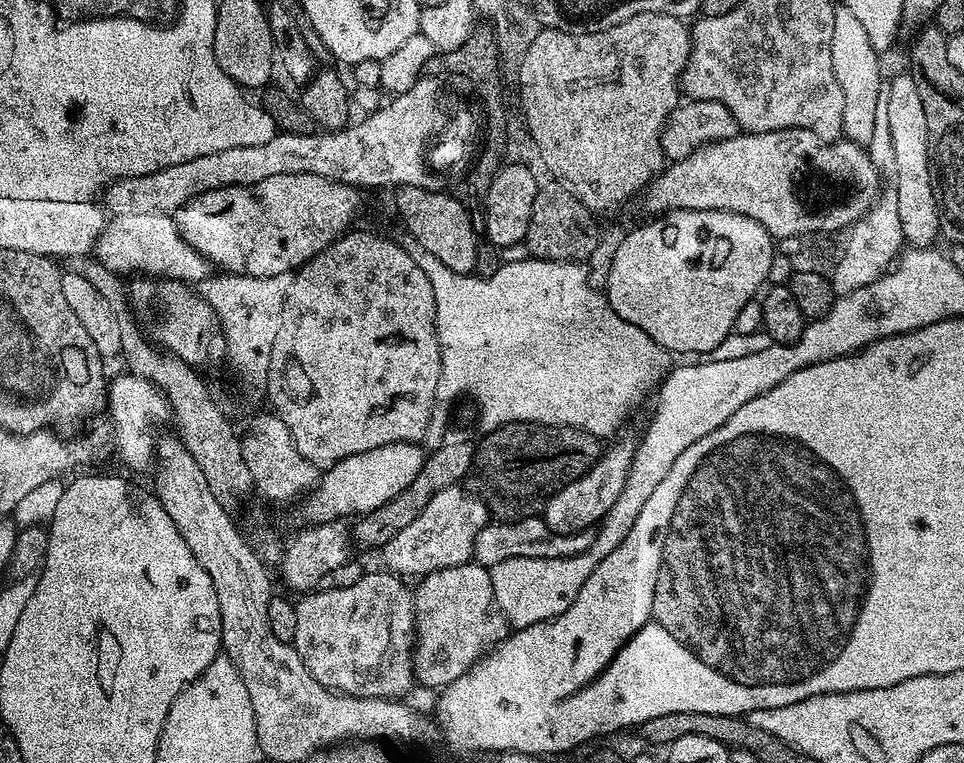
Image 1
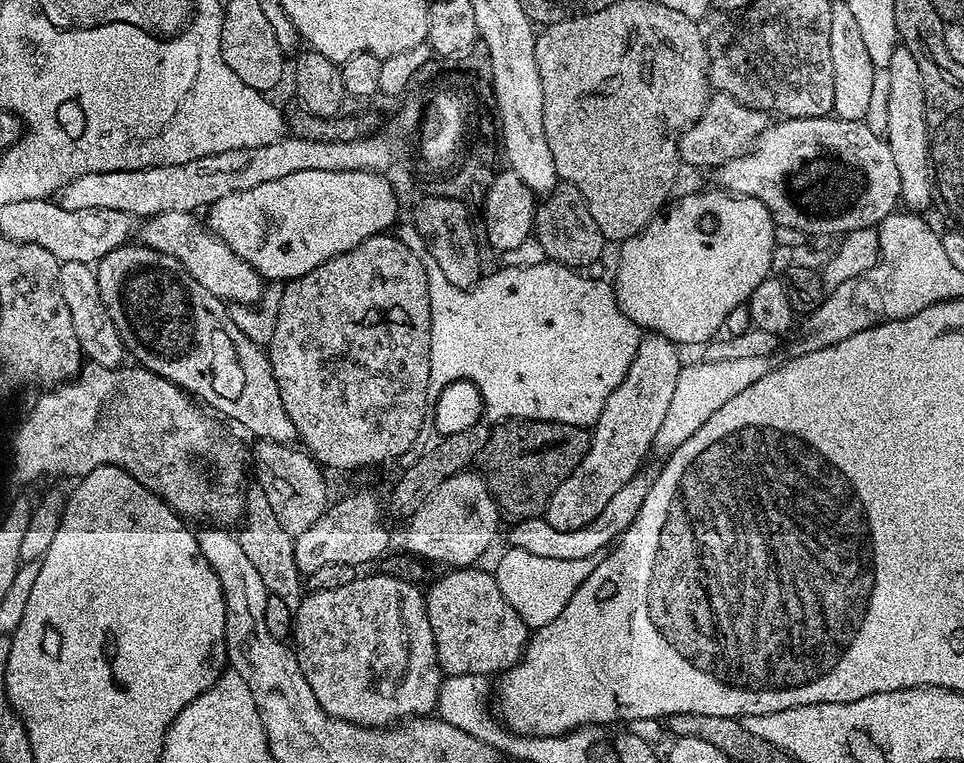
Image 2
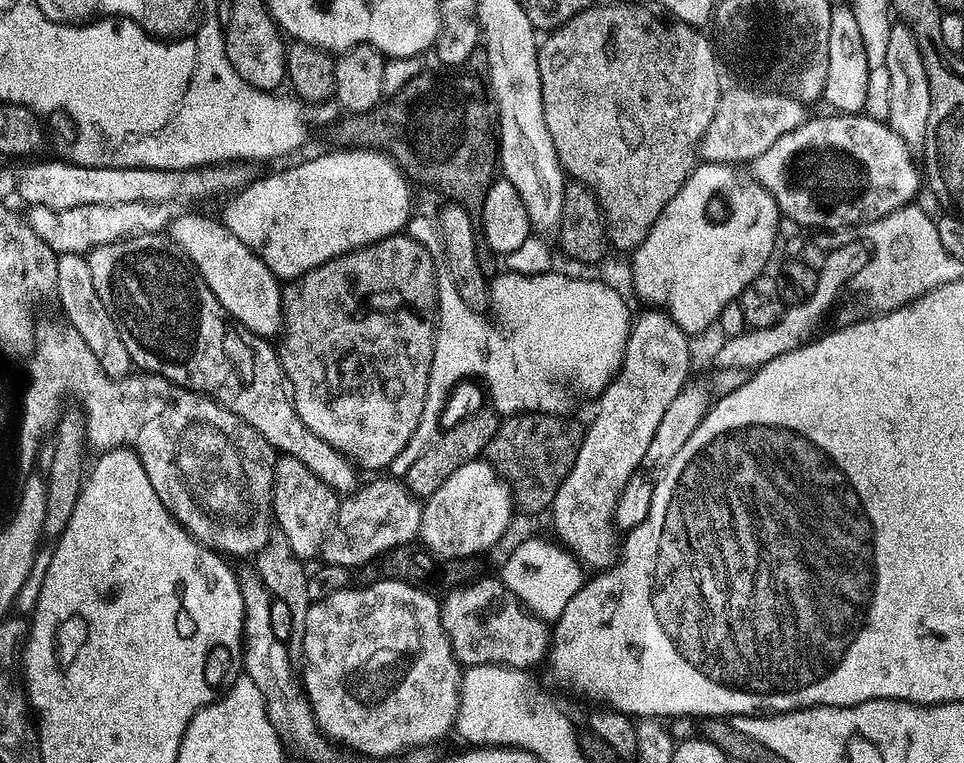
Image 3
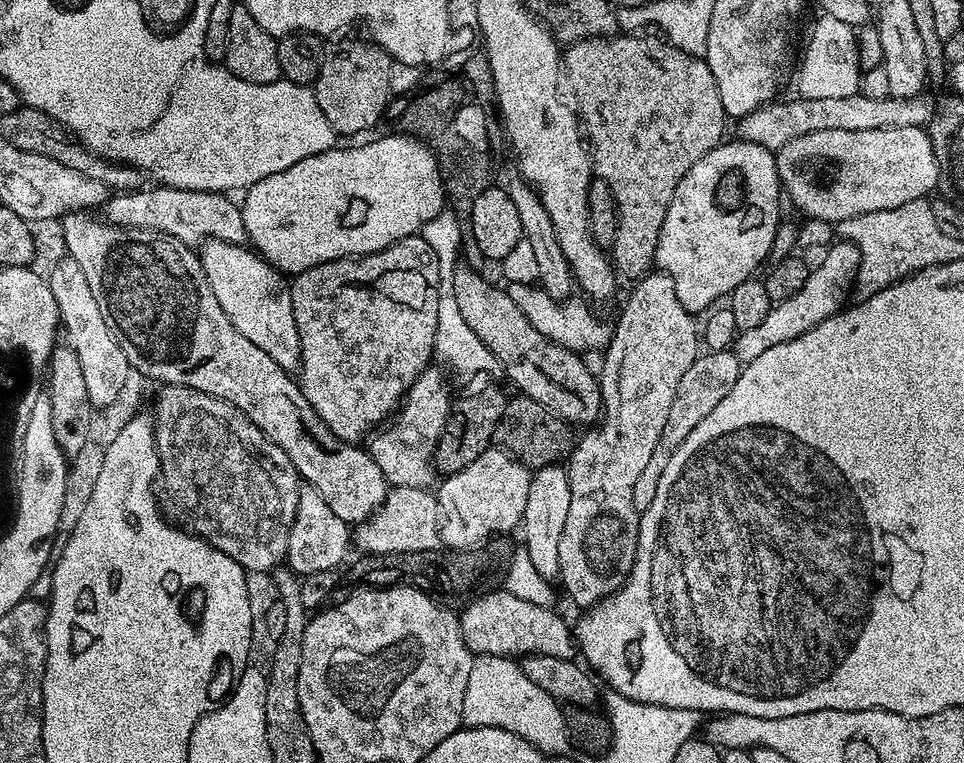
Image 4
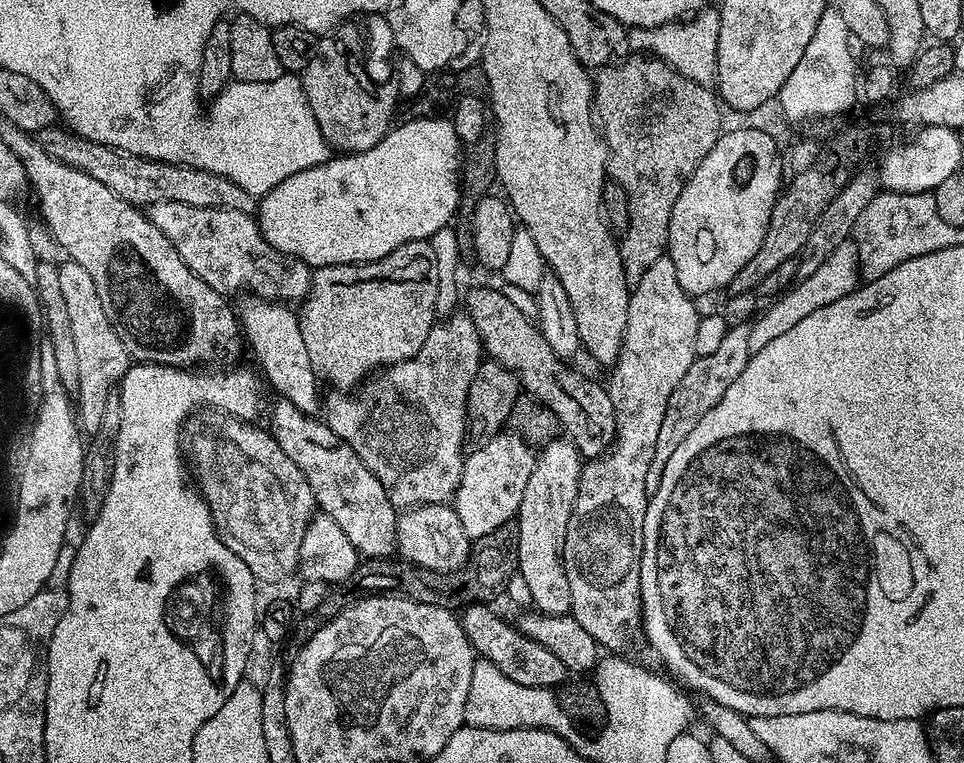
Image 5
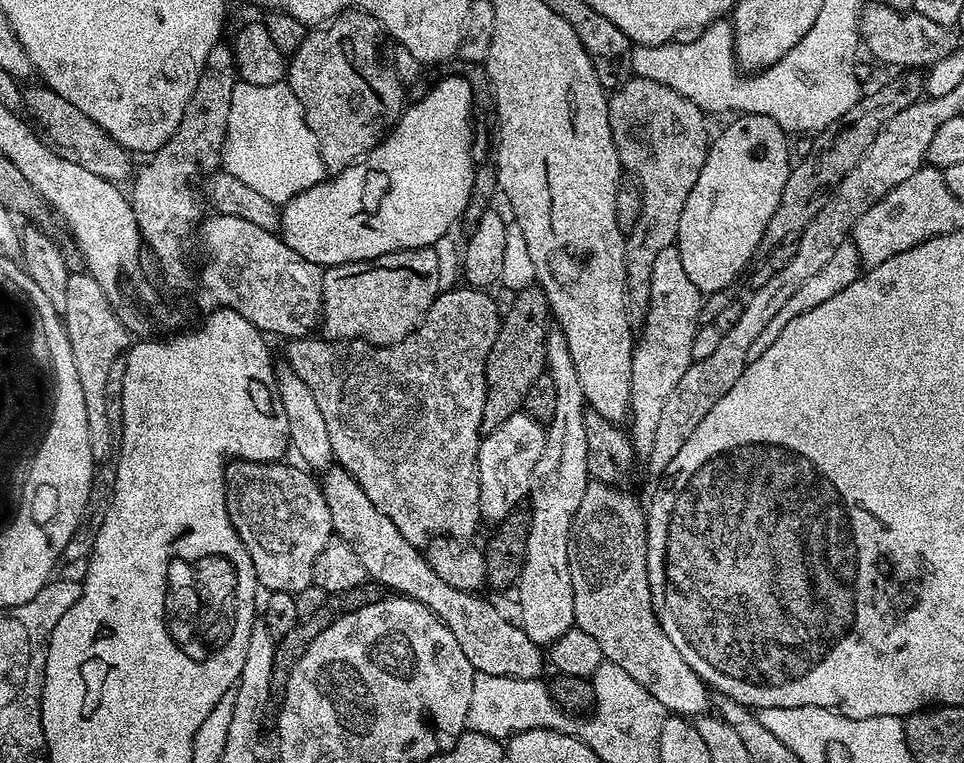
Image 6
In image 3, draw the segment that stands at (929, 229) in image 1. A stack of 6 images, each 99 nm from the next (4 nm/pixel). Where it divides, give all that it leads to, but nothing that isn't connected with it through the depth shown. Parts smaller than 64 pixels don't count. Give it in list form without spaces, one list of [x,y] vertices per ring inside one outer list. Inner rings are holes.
[[[903,22],[893,23],[886,37],[886,68],[890,72],[890,114],[886,121],[910,146],[924,143],[926,122],[930,118],[930,82],[926,82],[926,66],[914,34]]]

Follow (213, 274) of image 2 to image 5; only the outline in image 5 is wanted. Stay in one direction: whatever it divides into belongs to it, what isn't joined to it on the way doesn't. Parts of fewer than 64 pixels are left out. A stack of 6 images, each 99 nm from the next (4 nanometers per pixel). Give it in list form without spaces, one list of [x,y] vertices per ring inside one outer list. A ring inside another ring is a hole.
[[[248,298],[238,308],[238,323],[242,329],[243,339],[252,347],[260,368],[264,371],[263,379],[276,390],[276,396],[282,400],[294,402],[298,410],[316,414],[322,408],[322,392],[316,389],[318,373],[310,362],[310,350],[306,350],[306,342],[302,342],[300,318],[292,312],[287,303],[269,302],[259,298]]]

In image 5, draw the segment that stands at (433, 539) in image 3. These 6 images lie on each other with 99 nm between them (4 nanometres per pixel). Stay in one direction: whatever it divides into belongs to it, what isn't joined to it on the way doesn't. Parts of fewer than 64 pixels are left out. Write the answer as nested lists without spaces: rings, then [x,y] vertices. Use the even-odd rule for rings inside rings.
[[[502,430],[473,449],[464,457],[462,478],[454,497],[458,522],[462,522],[462,530],[466,530],[470,538],[490,534],[490,530],[498,530],[498,526],[517,519],[526,481],[537,457],[533,445],[511,430]]]

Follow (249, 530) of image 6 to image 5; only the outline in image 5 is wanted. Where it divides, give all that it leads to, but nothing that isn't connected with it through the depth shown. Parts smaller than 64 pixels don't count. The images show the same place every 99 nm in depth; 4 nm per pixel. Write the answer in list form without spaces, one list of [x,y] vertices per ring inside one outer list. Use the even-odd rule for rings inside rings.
[[[219,410],[197,411],[186,421],[186,460],[191,471],[192,468],[196,471],[194,484],[212,512],[216,536],[250,566],[250,574],[257,581],[276,584],[299,569],[302,538],[318,505],[302,470],[290,462],[286,450],[278,446],[271,431],[264,429],[263,432],[256,426]]]

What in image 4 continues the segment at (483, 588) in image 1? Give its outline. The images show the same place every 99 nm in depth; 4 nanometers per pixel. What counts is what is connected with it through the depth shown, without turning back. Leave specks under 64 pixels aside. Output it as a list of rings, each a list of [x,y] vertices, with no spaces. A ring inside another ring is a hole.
[[[493,590],[459,609],[458,619],[462,638],[473,657],[553,656],[573,659],[577,655],[576,637],[570,624],[556,613],[555,607],[534,606],[507,590]]]

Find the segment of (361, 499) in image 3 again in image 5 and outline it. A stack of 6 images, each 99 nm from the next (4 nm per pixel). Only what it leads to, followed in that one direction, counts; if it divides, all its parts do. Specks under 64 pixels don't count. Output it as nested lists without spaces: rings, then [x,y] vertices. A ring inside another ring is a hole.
[[[421,504],[418,508],[407,509],[396,522],[396,552],[409,564],[417,564],[420,568],[435,572],[458,571],[472,552],[472,540],[462,530],[462,522],[458,522],[455,507],[448,504]]]

